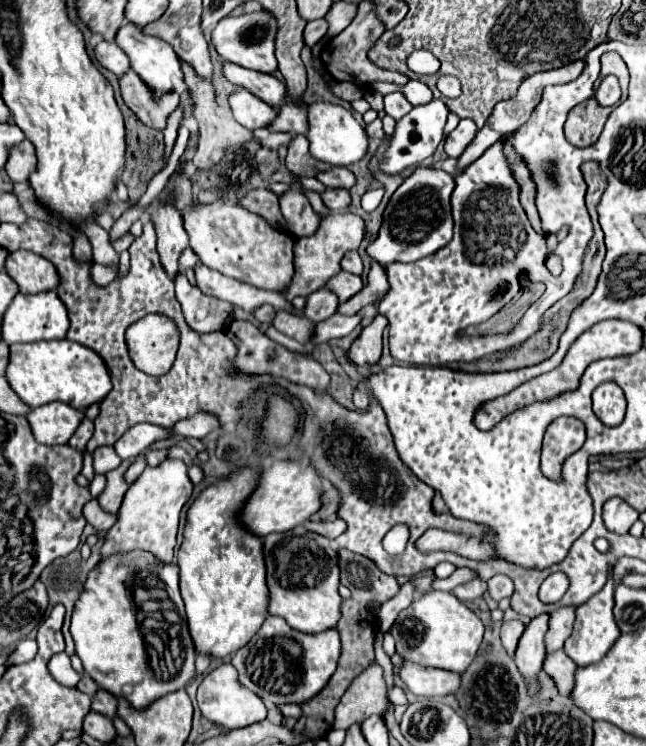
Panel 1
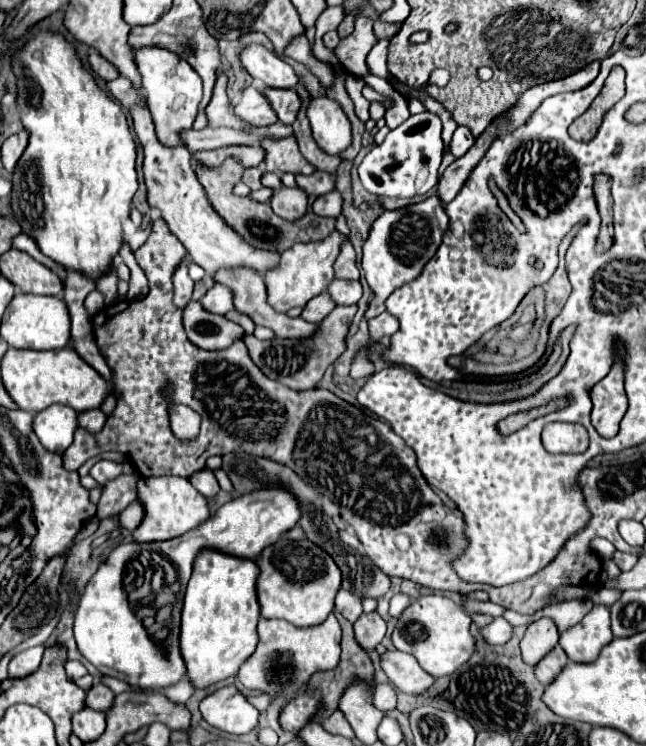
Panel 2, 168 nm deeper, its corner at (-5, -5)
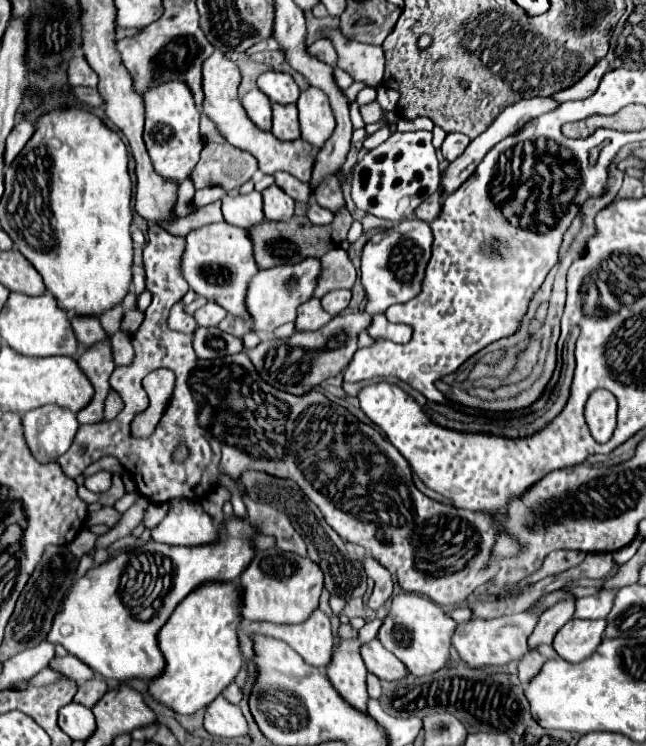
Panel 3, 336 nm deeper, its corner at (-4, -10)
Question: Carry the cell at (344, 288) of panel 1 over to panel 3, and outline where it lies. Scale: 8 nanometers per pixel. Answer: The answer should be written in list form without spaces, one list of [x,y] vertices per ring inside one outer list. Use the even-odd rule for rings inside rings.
[[[333,290],[333,292],[329,292],[329,294],[325,294],[321,298],[321,306],[331,316],[337,316],[349,306],[349,300],[351,300],[351,292],[349,290]]]

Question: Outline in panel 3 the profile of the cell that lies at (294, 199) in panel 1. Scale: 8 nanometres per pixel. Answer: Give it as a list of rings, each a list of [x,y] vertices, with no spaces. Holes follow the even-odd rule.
[[[273,184],[273,186],[265,188],[261,192],[261,196],[263,196],[263,212],[265,212],[267,220],[277,222],[277,220],[289,220],[293,216],[295,202],[279,186]]]

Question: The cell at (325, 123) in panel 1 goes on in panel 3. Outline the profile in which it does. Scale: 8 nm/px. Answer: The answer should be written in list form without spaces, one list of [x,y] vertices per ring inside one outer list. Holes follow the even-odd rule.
[[[309,86],[301,92],[297,110],[301,122],[301,138],[305,138],[315,148],[321,148],[335,130],[335,118],[327,94],[315,86]]]

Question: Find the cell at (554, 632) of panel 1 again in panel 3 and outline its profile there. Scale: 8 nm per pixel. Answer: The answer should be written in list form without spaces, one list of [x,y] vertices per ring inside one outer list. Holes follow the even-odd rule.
[[[601,588],[593,596],[585,596],[577,600],[577,614],[575,618],[593,620],[593,618],[607,618],[607,614],[613,608],[613,600],[617,596],[619,588]]]

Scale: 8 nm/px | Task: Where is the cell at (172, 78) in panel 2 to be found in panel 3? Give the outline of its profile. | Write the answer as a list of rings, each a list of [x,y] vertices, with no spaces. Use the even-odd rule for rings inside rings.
[[[165,82],[143,96],[145,102],[145,132],[143,140],[153,164],[153,170],[157,170],[159,176],[165,180],[181,182],[191,176],[199,152],[203,148],[203,138],[199,134],[199,112],[195,108],[193,96],[189,94],[189,88],[185,82]]]

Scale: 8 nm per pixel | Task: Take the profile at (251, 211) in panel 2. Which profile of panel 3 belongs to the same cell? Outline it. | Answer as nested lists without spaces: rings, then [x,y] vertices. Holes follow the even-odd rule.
[[[341,210],[327,226],[315,226],[309,222],[307,216],[293,216],[287,222],[269,222],[269,224],[257,224],[249,228],[253,234],[253,248],[255,248],[255,262],[259,268],[273,268],[281,264],[297,264],[305,258],[321,258],[329,250],[337,248],[345,238],[353,224],[353,218],[349,210]]]

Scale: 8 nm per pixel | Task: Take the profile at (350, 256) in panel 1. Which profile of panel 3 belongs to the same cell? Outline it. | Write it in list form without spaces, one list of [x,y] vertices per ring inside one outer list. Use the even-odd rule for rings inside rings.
[[[329,250],[321,260],[321,274],[317,278],[317,288],[315,288],[315,298],[325,296],[331,290],[337,288],[347,288],[351,290],[355,284],[355,266],[351,264],[349,256],[345,250]]]

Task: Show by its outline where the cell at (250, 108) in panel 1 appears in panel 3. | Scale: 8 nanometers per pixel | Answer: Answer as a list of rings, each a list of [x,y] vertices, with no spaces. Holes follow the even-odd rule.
[[[259,88],[243,96],[243,108],[261,130],[271,130],[271,100]]]

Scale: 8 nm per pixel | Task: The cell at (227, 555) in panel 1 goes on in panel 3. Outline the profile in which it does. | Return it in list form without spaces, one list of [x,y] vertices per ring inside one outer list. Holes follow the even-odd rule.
[[[213,582],[213,586],[201,586],[189,594],[157,634],[157,646],[165,658],[165,670],[161,676],[149,680],[149,694],[153,700],[185,716],[207,708],[241,670],[243,656],[237,640],[239,622],[241,616],[237,610],[235,584]]]

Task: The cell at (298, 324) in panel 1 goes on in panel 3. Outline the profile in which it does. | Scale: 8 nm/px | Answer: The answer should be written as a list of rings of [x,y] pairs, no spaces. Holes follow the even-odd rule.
[[[307,258],[305,262],[299,264],[285,264],[285,266],[275,266],[267,270],[259,270],[247,286],[247,296],[245,296],[245,306],[251,316],[251,330],[257,334],[271,334],[277,326],[285,322],[295,322],[295,312],[297,306],[307,302],[317,284],[317,274],[319,274],[319,260],[317,258]]]

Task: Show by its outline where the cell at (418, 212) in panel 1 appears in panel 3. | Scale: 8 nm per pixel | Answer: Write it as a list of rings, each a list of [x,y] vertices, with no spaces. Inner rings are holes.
[[[405,220],[393,228],[377,232],[363,250],[361,258],[361,282],[367,290],[367,312],[373,316],[377,312],[385,312],[393,304],[407,302],[421,292],[421,282],[425,276],[427,262],[431,258],[431,242],[433,234],[427,222]]]

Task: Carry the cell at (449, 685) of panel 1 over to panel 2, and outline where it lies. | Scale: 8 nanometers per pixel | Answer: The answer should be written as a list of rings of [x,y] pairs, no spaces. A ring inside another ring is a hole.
[[[388,651],[382,655],[382,669],[396,689],[414,697],[426,693],[434,685],[434,677],[418,665],[416,657],[402,651]]]

